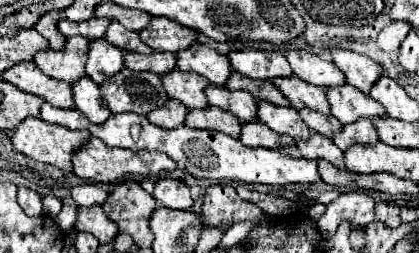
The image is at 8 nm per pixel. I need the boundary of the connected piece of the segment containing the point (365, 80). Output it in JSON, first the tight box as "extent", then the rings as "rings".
{"extent":[330,48,382,94],"rings":[[[330,48],[330,54],[332,54],[332,62],[344,72],[346,82],[364,94],[368,94],[372,84],[382,76],[380,66],[368,56],[342,48]]]}

